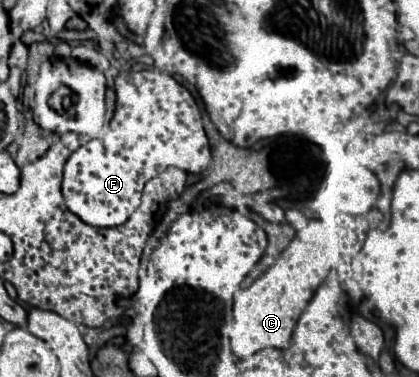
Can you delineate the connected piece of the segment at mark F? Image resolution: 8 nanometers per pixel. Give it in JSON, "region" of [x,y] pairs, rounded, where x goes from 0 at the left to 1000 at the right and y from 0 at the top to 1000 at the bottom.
{"region":[[[375,186],[289,191],[274,207],[274,255],[260,350],[246,366],[189,387],[165,414],[150,456],[150,520],[160,552],[227,605],[274,605],[298,594],[337,541],[346,483],[379,472],[399,446],[480,462],[504,424],[475,276],[413,202]]]}

